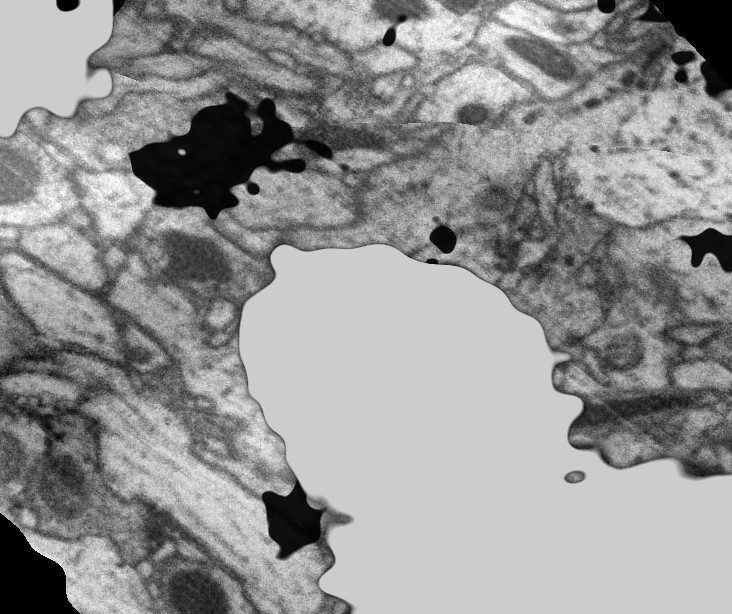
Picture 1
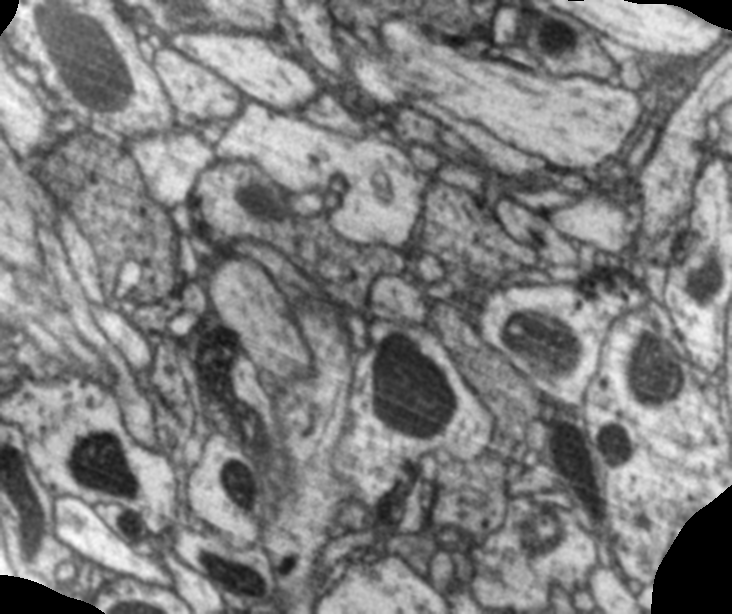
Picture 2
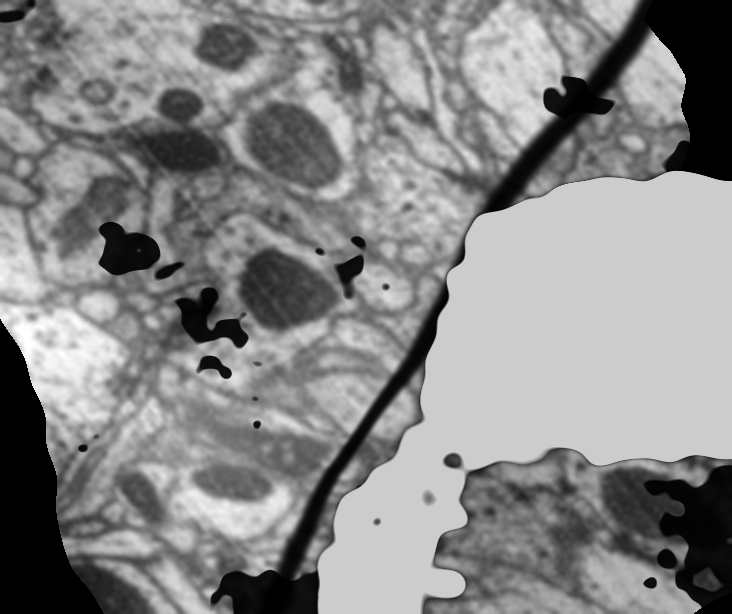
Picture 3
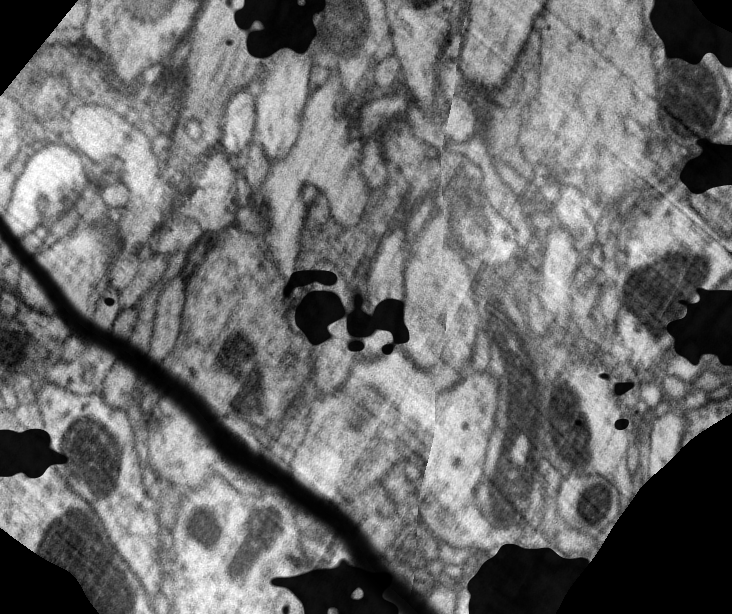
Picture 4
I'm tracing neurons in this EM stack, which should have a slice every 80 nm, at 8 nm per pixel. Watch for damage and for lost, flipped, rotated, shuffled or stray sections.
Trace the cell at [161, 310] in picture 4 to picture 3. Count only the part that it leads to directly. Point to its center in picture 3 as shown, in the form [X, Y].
[423, 139]

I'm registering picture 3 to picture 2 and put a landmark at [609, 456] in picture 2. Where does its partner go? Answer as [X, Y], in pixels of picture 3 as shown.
[168, 112]

